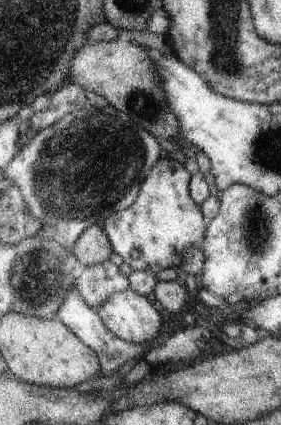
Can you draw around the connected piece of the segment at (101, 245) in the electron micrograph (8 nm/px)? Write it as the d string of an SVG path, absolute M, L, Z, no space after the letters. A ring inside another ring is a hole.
M100 224L87 226L71 246L77 267L108 261L113 250Z

